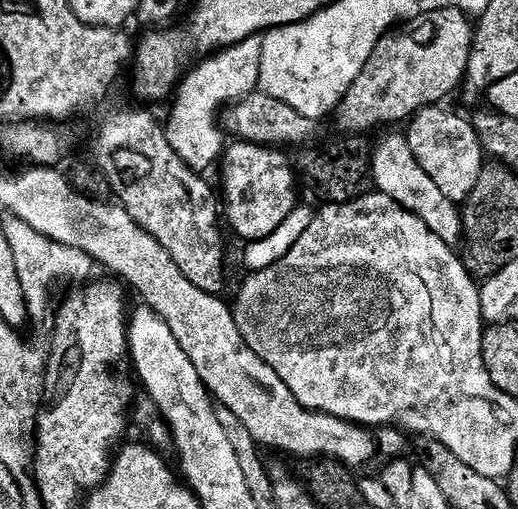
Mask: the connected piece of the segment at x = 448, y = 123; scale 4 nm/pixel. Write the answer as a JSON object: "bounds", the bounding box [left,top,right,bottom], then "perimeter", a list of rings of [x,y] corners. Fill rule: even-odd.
{"bounds":[406,106,486,206],"perimeter":[[[433,106],[421,108],[407,121],[406,127],[408,145],[419,165],[442,190],[445,198],[457,206],[463,205],[473,190],[480,187],[486,175],[486,151],[480,143],[475,123],[456,112],[447,112],[444,106]]]}

